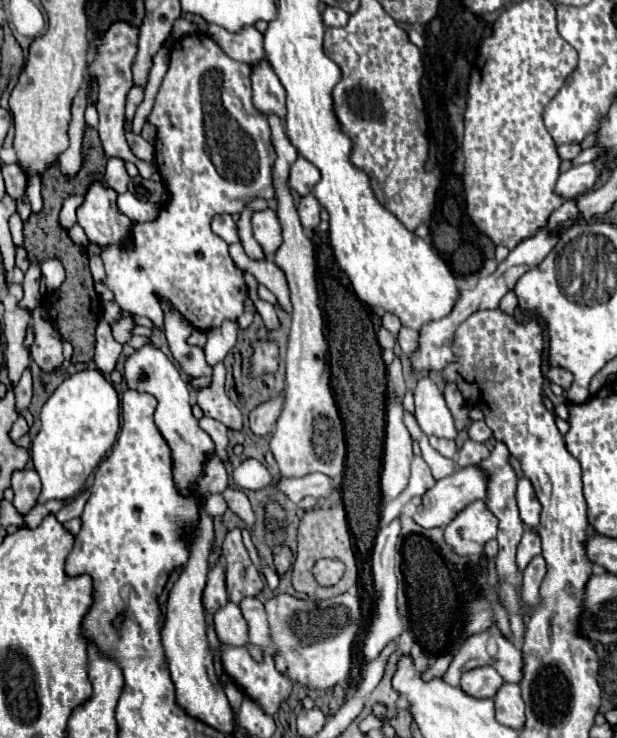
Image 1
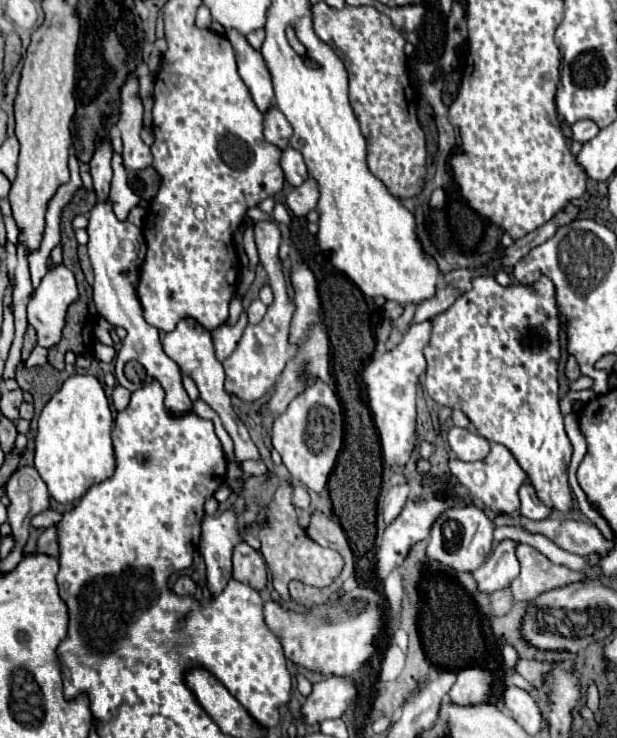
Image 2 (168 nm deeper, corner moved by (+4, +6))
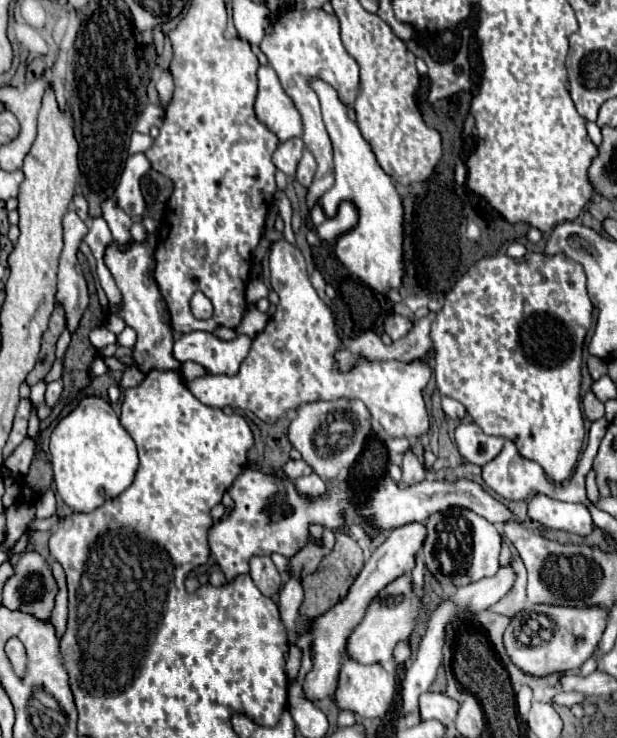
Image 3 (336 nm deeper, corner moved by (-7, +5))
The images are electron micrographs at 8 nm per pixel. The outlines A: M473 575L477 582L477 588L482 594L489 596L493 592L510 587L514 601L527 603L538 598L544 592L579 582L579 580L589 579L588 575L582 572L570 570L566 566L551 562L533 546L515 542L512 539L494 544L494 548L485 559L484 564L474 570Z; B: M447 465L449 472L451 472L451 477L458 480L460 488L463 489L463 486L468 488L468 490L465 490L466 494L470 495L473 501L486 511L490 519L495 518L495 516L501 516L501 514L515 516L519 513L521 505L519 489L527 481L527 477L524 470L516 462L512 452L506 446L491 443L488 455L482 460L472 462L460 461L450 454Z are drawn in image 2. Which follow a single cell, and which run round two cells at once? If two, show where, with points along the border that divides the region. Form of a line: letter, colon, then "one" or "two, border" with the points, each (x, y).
A: two, border (519, 543), (515, 547), (515, 555), (520, 569), (518, 574), (508, 584), (509, 586)
B: one

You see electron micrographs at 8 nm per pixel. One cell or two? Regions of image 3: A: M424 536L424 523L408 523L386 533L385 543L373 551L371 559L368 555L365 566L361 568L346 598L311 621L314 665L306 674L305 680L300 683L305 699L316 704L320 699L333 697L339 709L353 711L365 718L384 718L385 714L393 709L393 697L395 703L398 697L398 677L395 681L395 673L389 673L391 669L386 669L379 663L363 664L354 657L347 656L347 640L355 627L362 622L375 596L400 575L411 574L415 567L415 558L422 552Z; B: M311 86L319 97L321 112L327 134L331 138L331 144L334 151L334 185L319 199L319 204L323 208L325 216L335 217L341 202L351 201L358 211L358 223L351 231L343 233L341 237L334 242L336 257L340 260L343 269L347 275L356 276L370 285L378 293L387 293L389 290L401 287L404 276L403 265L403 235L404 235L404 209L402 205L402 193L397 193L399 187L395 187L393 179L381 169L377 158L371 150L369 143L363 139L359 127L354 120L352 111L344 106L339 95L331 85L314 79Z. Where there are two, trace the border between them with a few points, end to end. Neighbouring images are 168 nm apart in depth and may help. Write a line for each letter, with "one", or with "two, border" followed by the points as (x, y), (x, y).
A: two, border (346, 655), (339, 669), (337, 688), (333, 696)
B: one

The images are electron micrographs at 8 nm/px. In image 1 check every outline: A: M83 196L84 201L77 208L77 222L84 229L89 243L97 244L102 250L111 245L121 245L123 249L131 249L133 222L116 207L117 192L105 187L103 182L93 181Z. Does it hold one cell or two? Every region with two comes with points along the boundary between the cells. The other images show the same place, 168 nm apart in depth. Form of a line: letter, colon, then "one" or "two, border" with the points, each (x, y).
A: one

